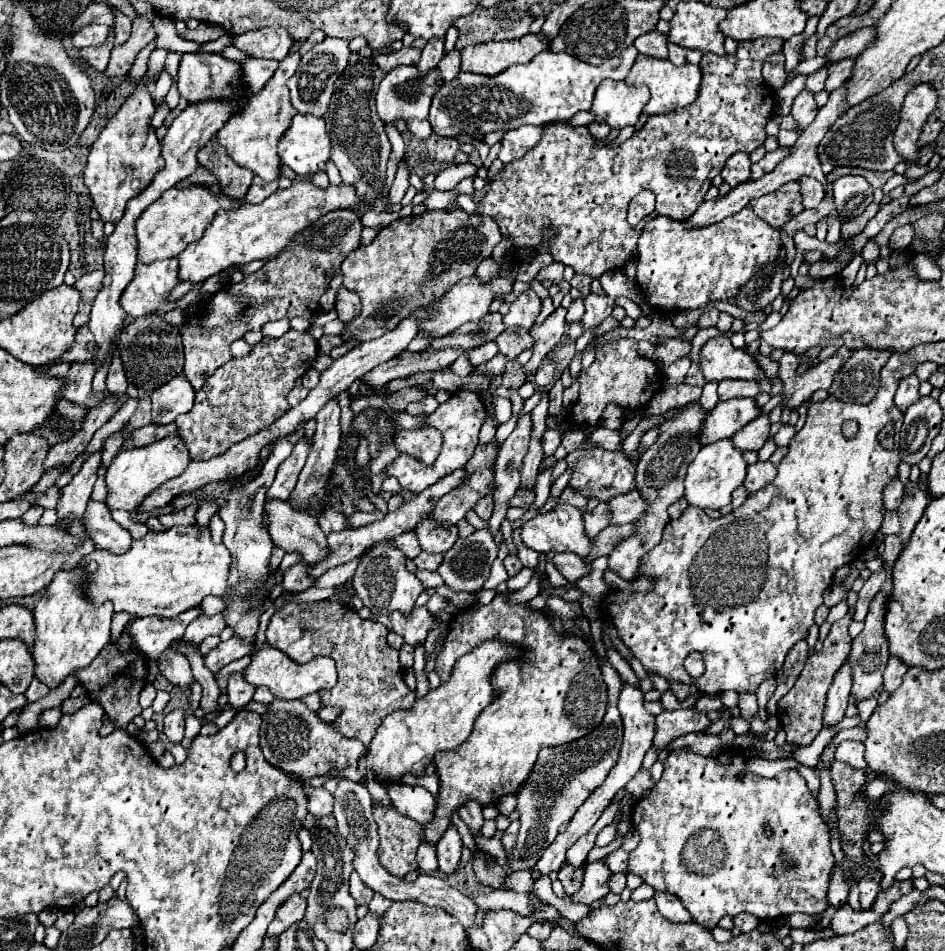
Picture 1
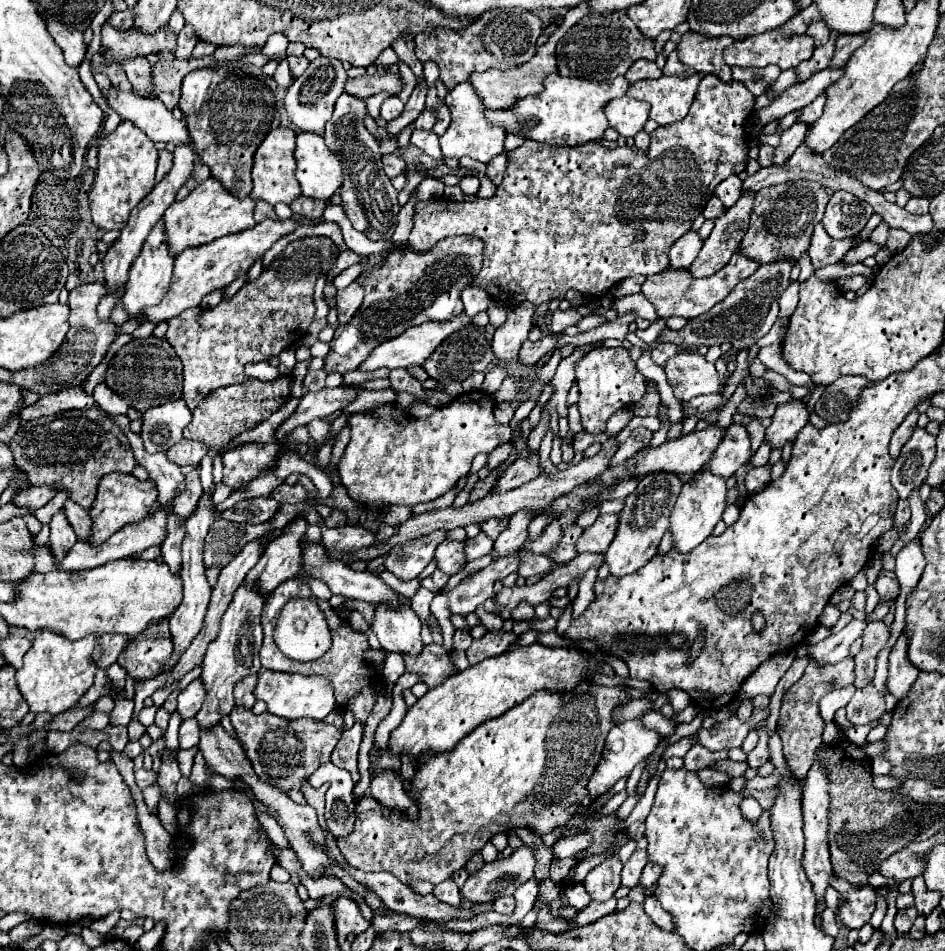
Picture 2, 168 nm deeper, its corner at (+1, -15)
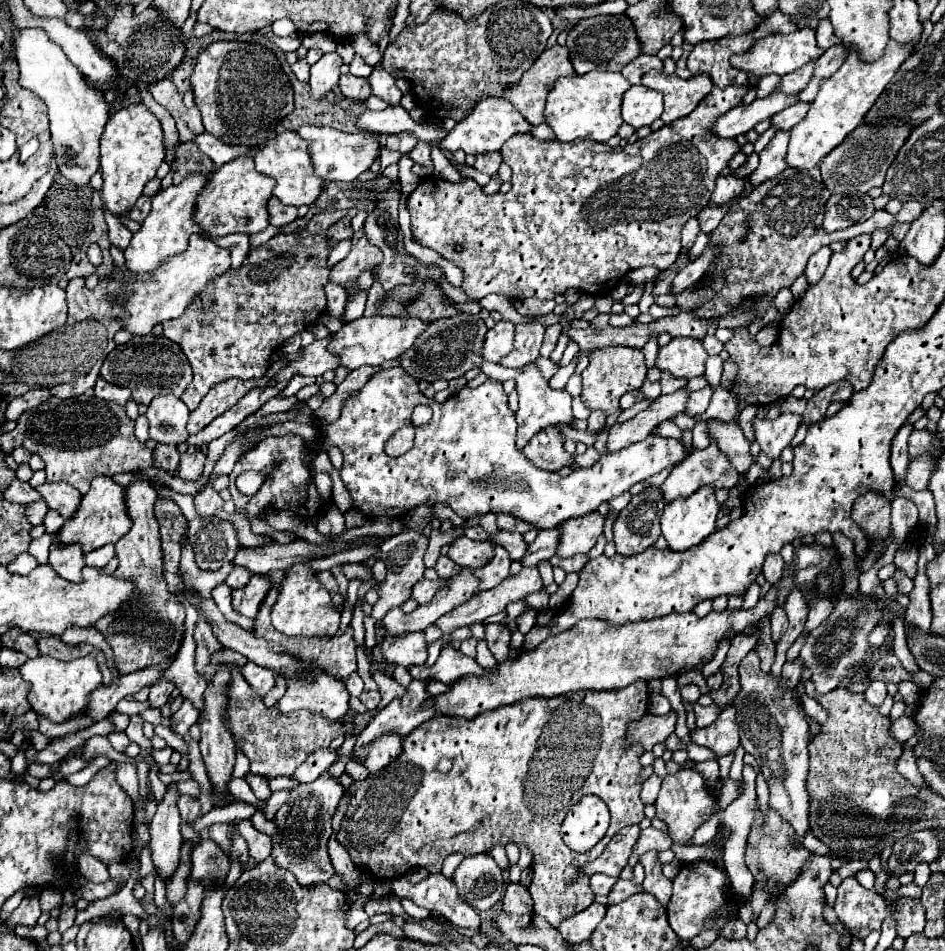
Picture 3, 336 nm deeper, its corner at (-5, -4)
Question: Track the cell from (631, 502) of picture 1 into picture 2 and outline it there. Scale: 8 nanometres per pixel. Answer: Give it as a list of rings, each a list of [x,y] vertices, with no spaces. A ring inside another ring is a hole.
[[[600,514],[596,522],[584,530],[584,536],[578,540],[578,552],[606,552],[608,544],[614,540],[618,528],[618,514]]]

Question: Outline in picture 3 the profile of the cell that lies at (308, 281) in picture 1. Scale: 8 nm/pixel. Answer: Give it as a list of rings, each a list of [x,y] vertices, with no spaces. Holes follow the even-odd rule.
[[[350,217],[340,219],[338,223],[334,223],[328,229],[328,233],[320,233],[320,235],[312,235],[308,231],[298,231],[298,233],[290,233],[290,235],[278,233],[264,245],[248,251],[240,271],[230,269],[222,277],[216,277],[214,281],[210,281],[210,285],[200,293],[200,297],[194,297],[194,301],[190,301],[190,305],[186,307],[186,313],[182,317],[162,323],[164,337],[168,337],[170,341],[180,345],[180,349],[188,357],[192,371],[194,371],[192,383],[186,387],[186,391],[180,397],[190,411],[194,411],[200,405],[202,397],[216,383],[222,383],[222,381],[234,379],[234,377],[236,379],[262,377],[268,369],[268,363],[270,363],[274,351],[278,351],[278,347],[282,347],[296,333],[302,333],[304,325],[316,321],[324,313],[324,309],[326,309],[324,287],[330,281],[328,279],[330,249],[338,241],[350,239],[352,233],[354,231],[350,227]]]

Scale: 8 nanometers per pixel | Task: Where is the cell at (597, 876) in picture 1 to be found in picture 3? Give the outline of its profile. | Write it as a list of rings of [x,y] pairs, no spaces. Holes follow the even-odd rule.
[[[630,825],[630,827],[624,827],[620,829],[612,841],[606,845],[604,853],[590,861],[588,865],[582,868],[576,868],[574,866],[568,866],[564,871],[564,880],[566,884],[570,884],[576,881],[581,875],[596,875],[596,873],[604,873],[604,875],[610,875],[610,877],[618,877],[620,871],[626,867],[632,851],[634,851],[634,845],[638,841],[638,835],[640,835],[640,827],[638,825]]]

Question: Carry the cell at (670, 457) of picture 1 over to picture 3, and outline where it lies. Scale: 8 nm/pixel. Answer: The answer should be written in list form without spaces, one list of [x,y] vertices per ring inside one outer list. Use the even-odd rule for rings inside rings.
[[[658,485],[634,495],[630,505],[620,511],[614,523],[614,545],[620,555],[636,555],[654,545],[660,537],[660,517],[664,501]]]

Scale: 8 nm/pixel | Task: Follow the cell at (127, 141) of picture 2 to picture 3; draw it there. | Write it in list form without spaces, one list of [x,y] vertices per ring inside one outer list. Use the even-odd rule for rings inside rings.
[[[142,103],[118,109],[106,123],[100,137],[102,161],[102,201],[112,215],[126,215],[136,199],[142,195],[144,185],[154,179],[160,163],[164,161],[164,143],[160,121]]]

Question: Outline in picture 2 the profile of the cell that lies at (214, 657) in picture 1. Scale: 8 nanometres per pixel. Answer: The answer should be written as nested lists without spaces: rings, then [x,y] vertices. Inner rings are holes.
[[[196,678],[178,694],[176,710],[180,712],[182,720],[188,720],[188,718],[196,716],[196,712],[202,708],[202,704],[204,704],[204,686],[200,684],[200,678]]]

